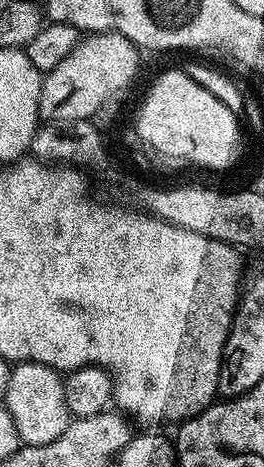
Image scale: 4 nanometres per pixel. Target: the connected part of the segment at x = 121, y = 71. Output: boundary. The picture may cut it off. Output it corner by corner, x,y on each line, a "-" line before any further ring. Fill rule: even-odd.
116,30
86,33
73,50
63,56
63,60
59,60
59,64
55,64
55,68
42,77
40,117
57,122
53,124
72,124
92,119
105,100
118,90
133,86
140,56
137,45

